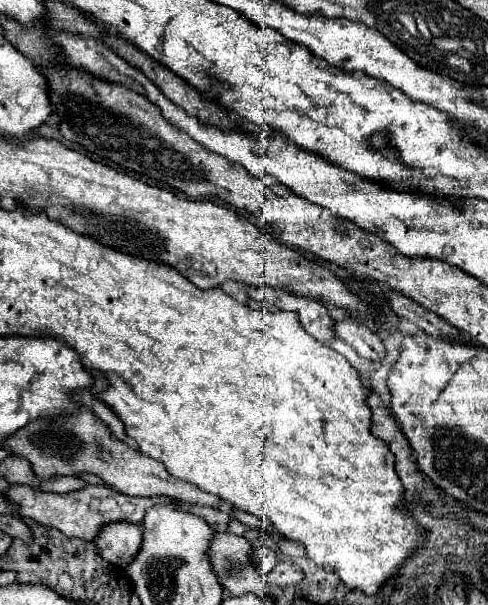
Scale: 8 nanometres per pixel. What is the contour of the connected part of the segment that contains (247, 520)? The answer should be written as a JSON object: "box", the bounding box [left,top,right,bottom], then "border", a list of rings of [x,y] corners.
{"box":[233,509,265,527],"border":[[[239,509],[234,510],[233,517],[236,518],[237,521],[241,521],[241,523],[249,525],[249,527],[263,527],[263,525],[265,525],[265,521],[263,521],[261,517],[257,517],[257,515],[253,515],[253,513],[243,513],[243,511],[239,511]]]}

